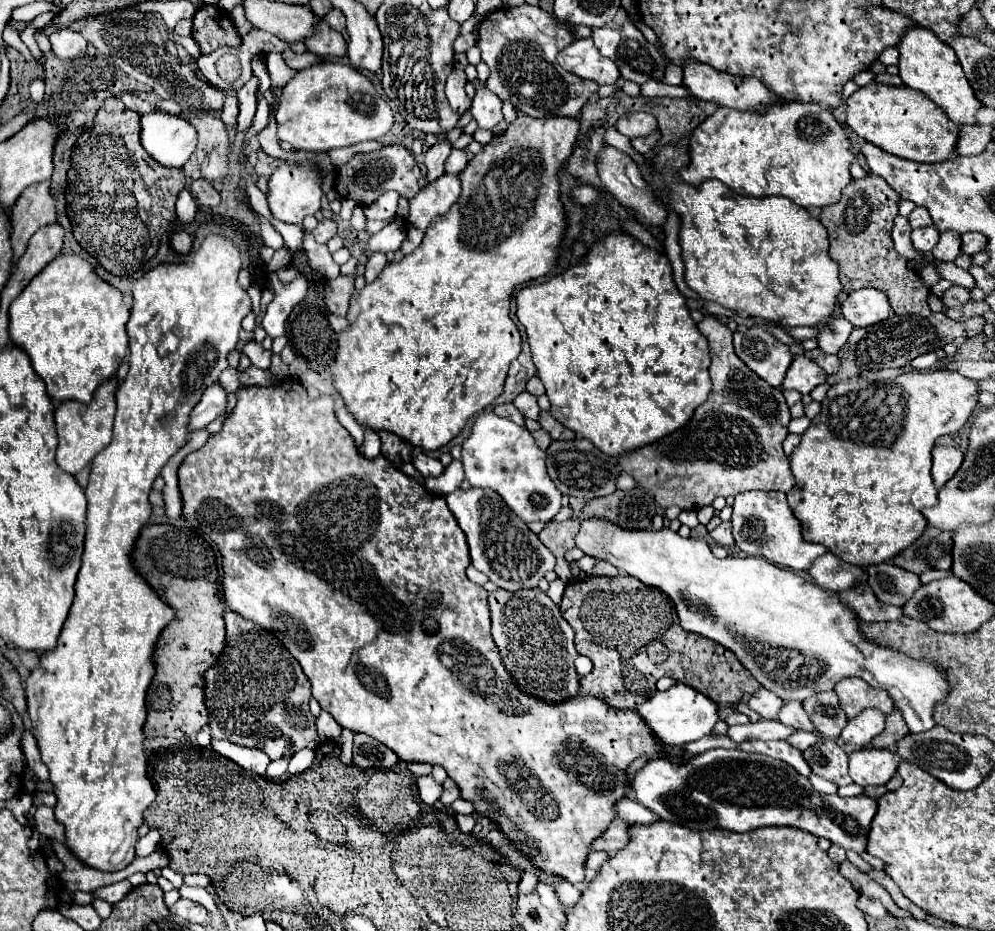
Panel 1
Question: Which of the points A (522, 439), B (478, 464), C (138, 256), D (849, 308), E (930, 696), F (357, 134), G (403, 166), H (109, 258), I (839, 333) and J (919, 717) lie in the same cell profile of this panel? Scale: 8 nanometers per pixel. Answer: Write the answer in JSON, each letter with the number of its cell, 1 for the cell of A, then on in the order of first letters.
{"A":1,"B":1,"C":2,"D":3,"E":4,"F":5,"G":6,"H":2,"I":7,"J":4}

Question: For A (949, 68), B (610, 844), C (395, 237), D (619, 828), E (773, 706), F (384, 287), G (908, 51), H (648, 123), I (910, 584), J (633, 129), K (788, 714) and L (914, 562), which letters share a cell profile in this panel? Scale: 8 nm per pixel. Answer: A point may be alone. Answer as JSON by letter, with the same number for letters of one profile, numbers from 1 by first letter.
{"A":1,"B":2,"C":3,"D":2,"E":4,"F":5,"G":1,"H":6,"I":7,"J":6,"K":8,"L":9}

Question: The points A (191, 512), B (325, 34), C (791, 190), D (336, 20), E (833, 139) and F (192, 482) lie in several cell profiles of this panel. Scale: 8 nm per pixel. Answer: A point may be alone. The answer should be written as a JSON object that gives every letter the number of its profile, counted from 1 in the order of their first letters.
{"A":1,"B":2,"C":3,"D":4,"E":3,"F":1}

